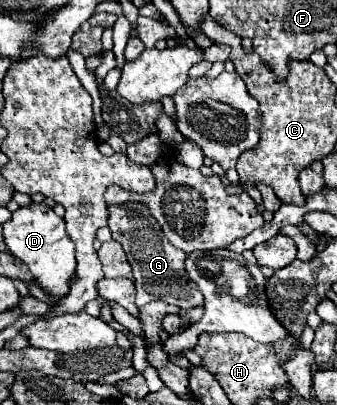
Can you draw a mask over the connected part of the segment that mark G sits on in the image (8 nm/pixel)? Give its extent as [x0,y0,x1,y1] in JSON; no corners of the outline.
[109,202,203,308]

